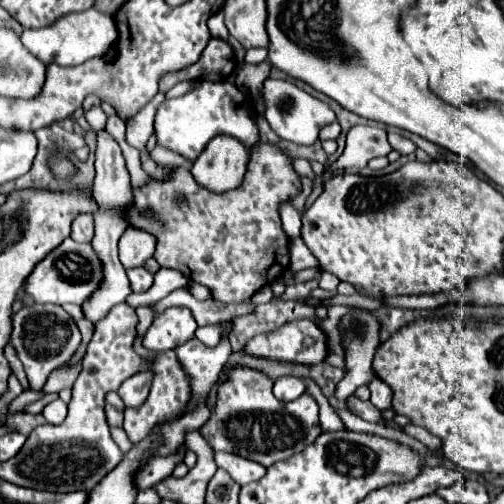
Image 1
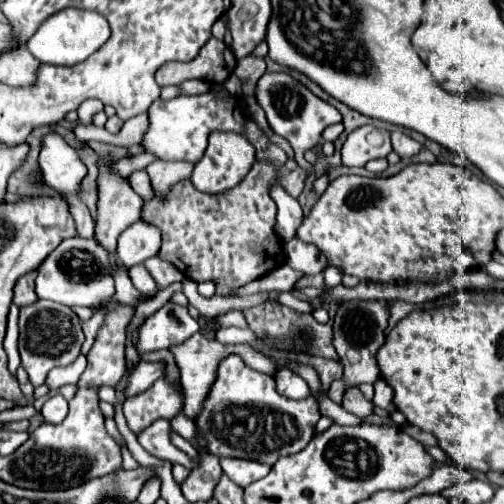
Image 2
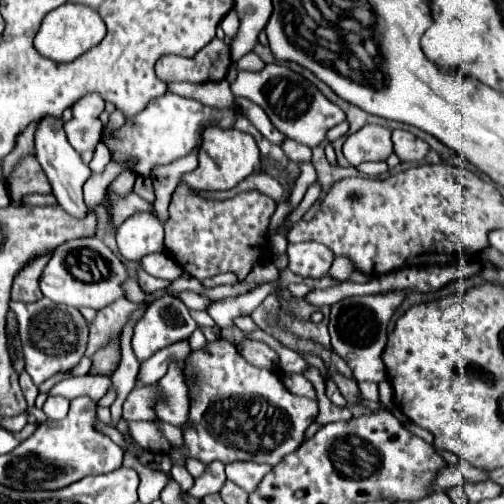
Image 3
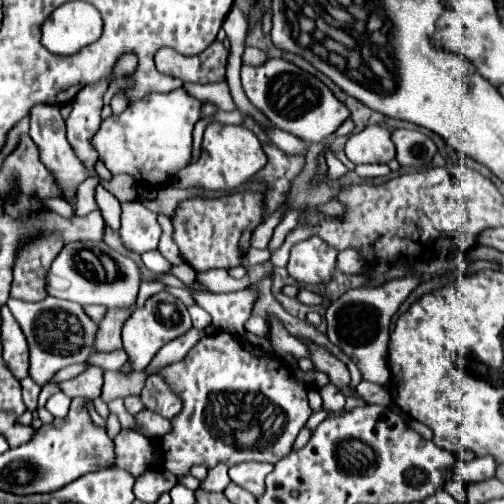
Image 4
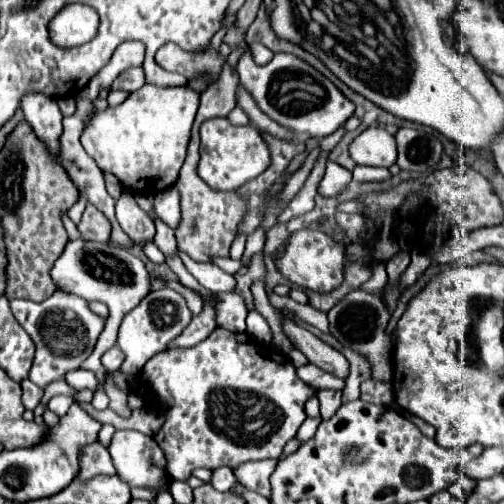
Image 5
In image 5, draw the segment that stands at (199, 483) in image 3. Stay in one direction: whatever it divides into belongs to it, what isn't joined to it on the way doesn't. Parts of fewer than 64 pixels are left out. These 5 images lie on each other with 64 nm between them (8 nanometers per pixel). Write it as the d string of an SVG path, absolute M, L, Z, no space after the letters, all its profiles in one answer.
M220 466L220 468L212 470L210 484L212 484L212 488L216 488L218 492L228 492L228 490L236 484L236 478L234 478L234 474L232 474L232 468Z

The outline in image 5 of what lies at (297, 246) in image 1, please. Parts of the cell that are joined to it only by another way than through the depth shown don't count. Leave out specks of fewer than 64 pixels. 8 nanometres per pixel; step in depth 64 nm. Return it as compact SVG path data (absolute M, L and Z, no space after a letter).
M300 230L288 238L286 252L276 260L282 276L286 276L290 282L314 290L314 292L330 292L342 282L342 270L344 270L344 246L336 244L328 238L324 232L316 230Z

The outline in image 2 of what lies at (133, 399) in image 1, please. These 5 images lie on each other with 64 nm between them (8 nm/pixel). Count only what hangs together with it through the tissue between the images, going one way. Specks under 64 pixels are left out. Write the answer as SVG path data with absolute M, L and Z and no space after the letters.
M138 362L138 366L134 368L134 372L128 376L128 382L124 386L124 396L132 398L136 394L146 392L164 372L164 364L162 362Z

